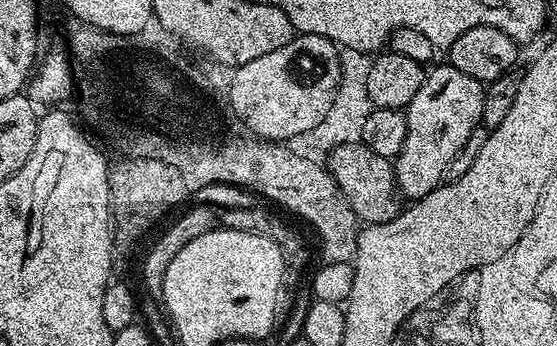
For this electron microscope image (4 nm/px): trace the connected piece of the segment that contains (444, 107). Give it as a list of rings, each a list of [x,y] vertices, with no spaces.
[[[450,65],[443,66],[433,66],[425,74],[422,89],[414,93],[406,108],[406,141],[402,141],[402,149],[394,160],[394,183],[408,201],[429,195],[445,182],[446,165],[466,145],[466,137],[481,126],[485,84]]]

